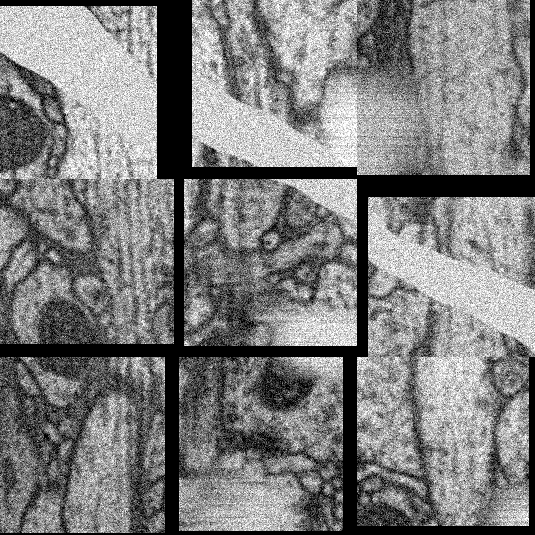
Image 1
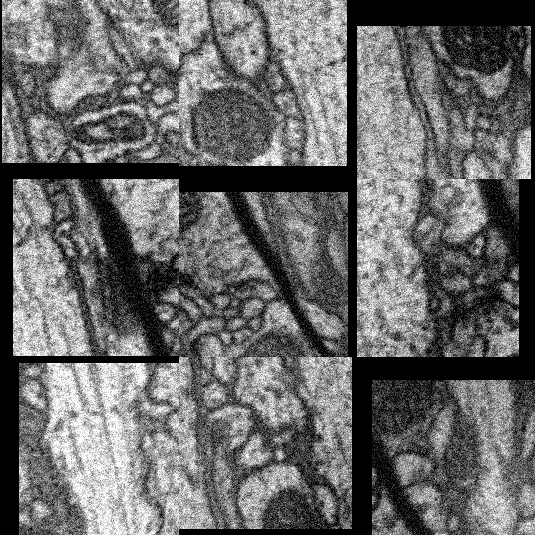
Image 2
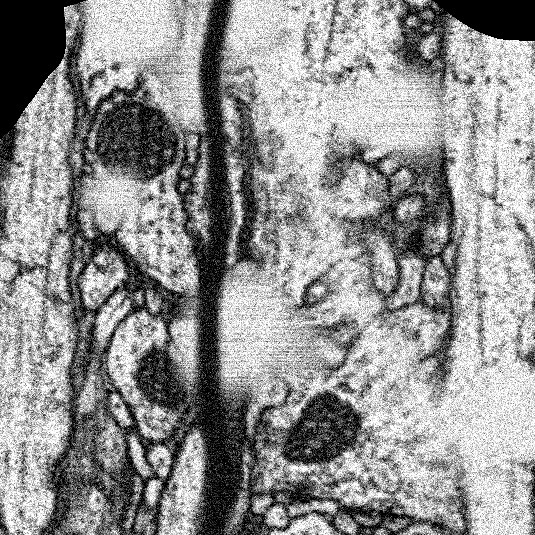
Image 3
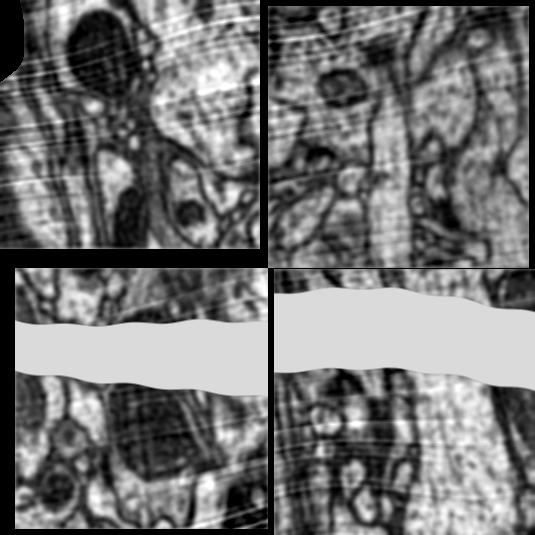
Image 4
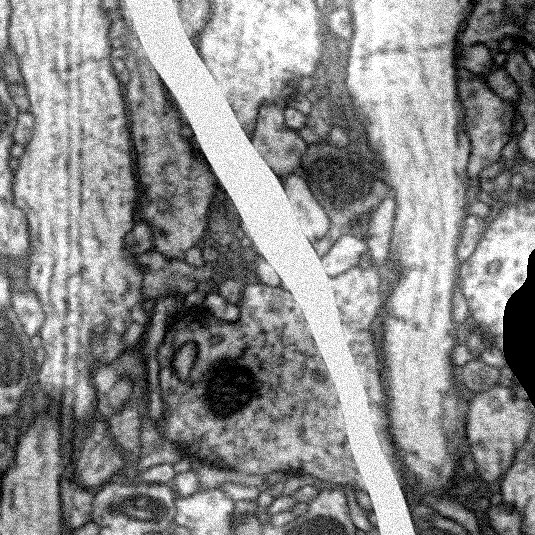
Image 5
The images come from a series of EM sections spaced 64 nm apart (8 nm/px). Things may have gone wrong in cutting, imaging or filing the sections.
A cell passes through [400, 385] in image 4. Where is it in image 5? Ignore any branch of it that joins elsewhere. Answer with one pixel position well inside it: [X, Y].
[18, 92]

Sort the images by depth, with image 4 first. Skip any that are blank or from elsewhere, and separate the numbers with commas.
4, 2, 5, 1, 3

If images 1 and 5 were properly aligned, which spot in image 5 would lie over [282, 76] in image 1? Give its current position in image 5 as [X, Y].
[178, 133]

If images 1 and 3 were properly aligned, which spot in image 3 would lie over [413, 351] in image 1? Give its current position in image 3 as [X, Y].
[427, 359]

